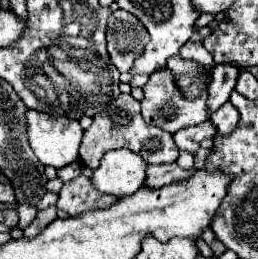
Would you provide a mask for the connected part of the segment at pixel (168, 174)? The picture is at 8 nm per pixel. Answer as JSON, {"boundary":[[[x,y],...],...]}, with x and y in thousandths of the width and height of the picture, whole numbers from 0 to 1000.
{"boundary":[[[682,625],[620,633],[620,641],[574,641],[558,710],[589,718],[589,726],[612,726],[612,718],[636,718],[636,710],[659,710],[659,703],[682,703],[682,695],[736,687],[752,664],[760,656],[705,656]]]}

